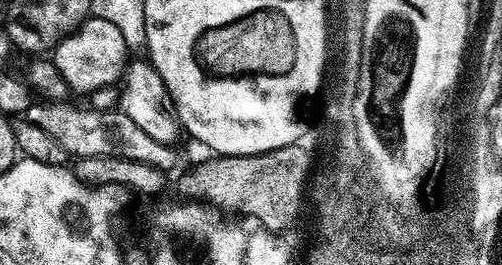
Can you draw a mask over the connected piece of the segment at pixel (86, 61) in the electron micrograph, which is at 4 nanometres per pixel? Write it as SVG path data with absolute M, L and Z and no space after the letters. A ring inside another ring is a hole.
M90 16L69 37L64 37L52 50L51 59L59 67L66 84L74 94L88 95L99 87L117 85L127 68L127 46L119 27L107 23L107 19Z

